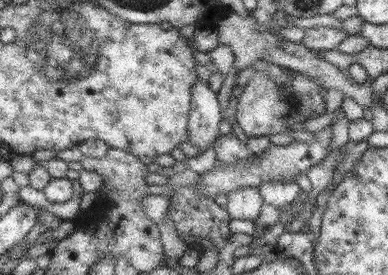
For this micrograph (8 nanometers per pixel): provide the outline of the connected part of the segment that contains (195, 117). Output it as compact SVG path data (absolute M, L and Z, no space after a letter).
M199 80L192 88L192 110L189 112L188 142L204 152L216 142L218 124L220 124L220 108L216 94L208 90L206 82Z

